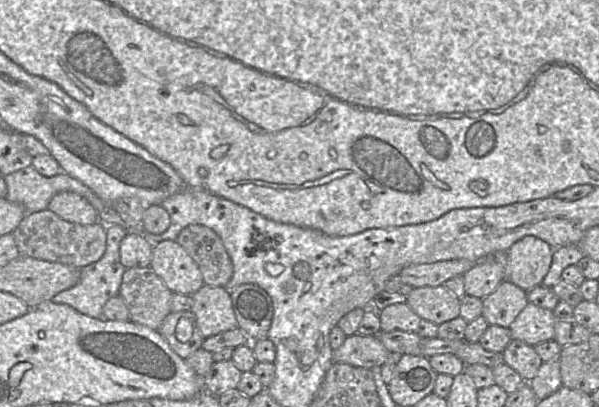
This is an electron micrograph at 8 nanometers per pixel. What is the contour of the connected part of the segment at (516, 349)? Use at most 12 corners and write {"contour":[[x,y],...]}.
{"contour":[[511,340],[504,363],[530,382],[543,364],[535,348]]}

